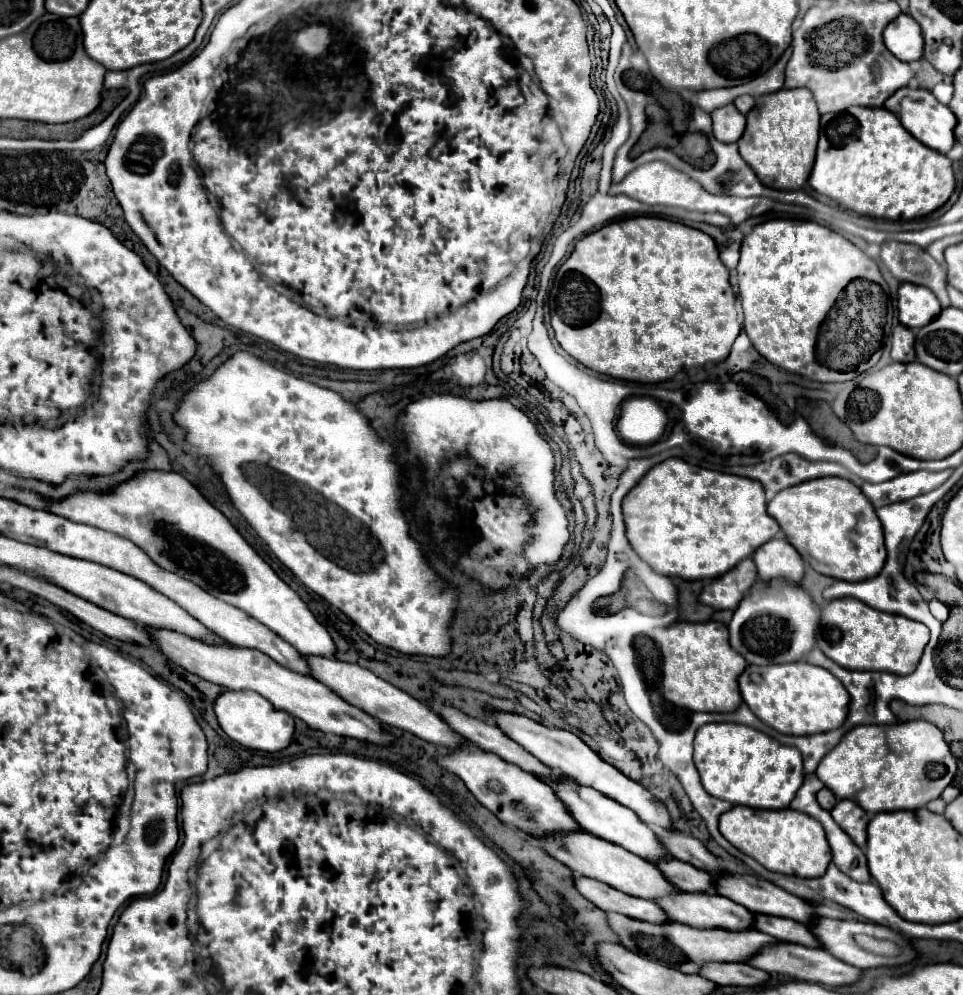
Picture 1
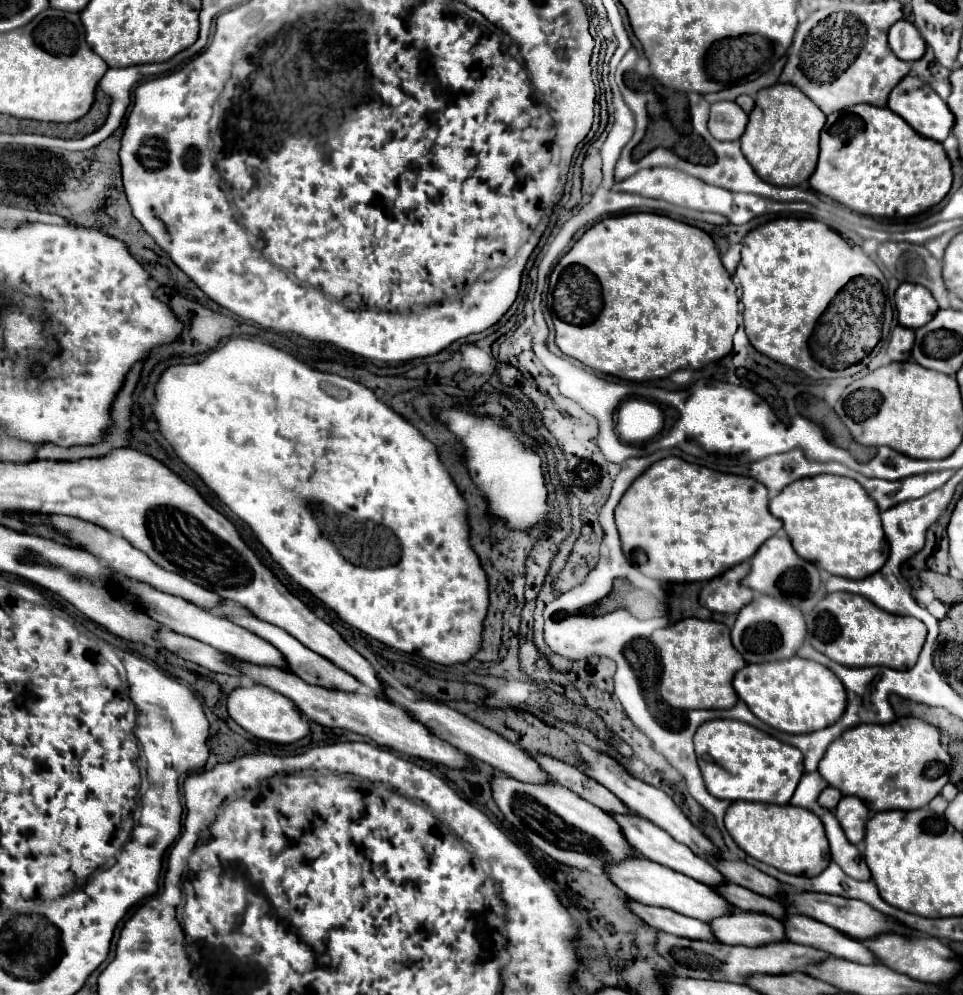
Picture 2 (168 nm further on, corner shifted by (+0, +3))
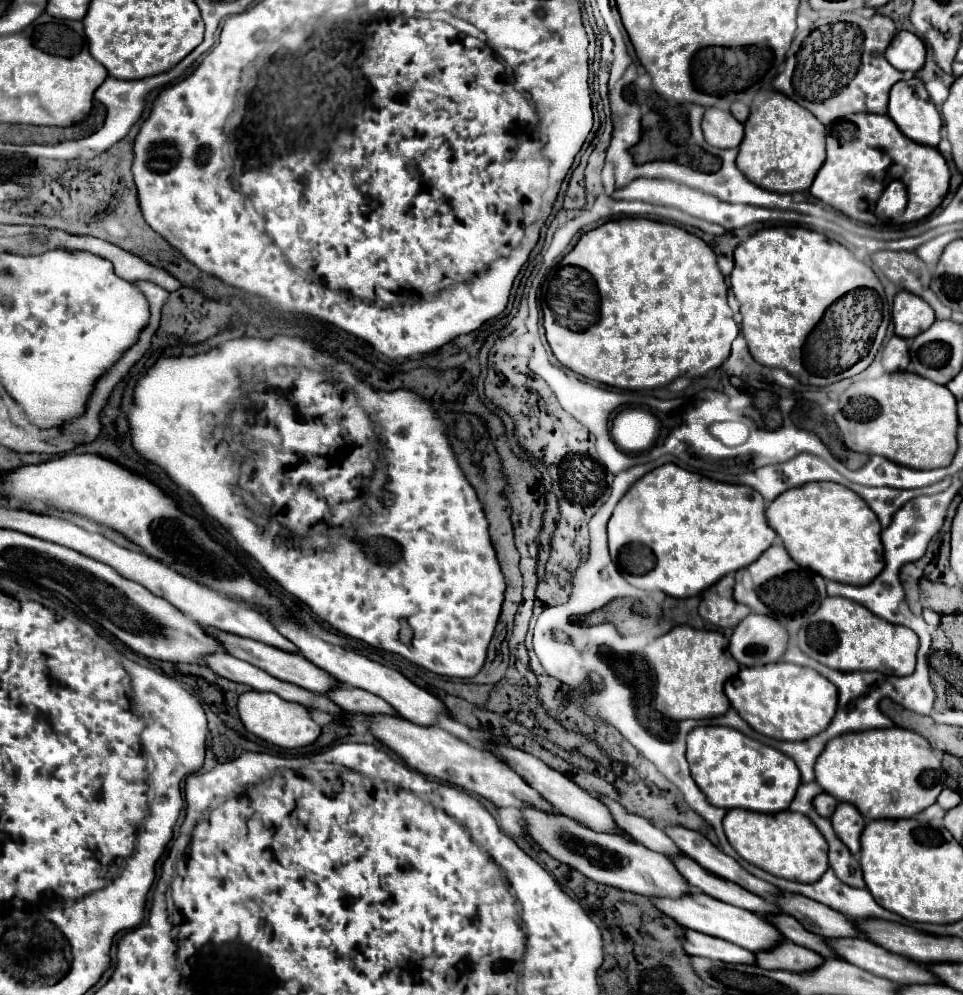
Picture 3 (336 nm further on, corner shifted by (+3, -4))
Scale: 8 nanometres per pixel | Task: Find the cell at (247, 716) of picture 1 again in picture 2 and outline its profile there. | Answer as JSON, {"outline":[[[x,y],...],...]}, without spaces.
{"outline":[[[252,685],[252,687],[238,687],[230,693],[228,703],[226,703],[228,715],[250,735],[270,741],[270,743],[280,743],[280,745],[290,745],[300,741],[310,733],[308,719],[296,709],[292,701],[282,697],[280,693],[274,693],[270,689],[264,689],[262,685]]]}

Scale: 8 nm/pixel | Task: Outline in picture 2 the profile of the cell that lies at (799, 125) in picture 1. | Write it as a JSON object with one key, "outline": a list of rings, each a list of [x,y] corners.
{"outline":[[[776,83],[768,89],[760,89],[748,127],[740,137],[742,153],[766,183],[796,187],[814,173],[818,159],[818,139],[824,121],[826,115],[814,105],[810,97],[800,93],[798,87]]]}

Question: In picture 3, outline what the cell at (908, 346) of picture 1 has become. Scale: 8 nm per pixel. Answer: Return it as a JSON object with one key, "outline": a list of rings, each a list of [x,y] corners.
{"outline":[[[893,336],[885,350],[883,350],[883,368],[885,372],[899,372],[905,370],[909,364],[909,350],[907,350],[907,340]]]}

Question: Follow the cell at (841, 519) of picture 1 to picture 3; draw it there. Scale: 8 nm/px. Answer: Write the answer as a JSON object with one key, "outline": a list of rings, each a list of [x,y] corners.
{"outline":[[[809,482],[779,494],[767,506],[767,522],[801,568],[809,568],[827,580],[863,586],[885,566],[877,516],[861,496],[841,484]]]}

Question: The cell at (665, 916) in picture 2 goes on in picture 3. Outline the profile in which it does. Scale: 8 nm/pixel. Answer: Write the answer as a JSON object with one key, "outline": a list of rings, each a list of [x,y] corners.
{"outline":[[[687,930],[685,950],[691,956],[703,956],[709,960],[725,962],[725,964],[753,964],[753,966],[757,964],[753,952],[749,952],[737,944],[725,942],[721,938],[695,932],[695,930]]]}

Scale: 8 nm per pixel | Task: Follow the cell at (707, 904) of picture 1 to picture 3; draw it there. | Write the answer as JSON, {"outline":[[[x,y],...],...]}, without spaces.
{"outline":[[[789,940],[769,952],[757,952],[757,966],[765,970],[787,970],[787,972],[813,972],[823,964],[823,956],[801,948]]]}

